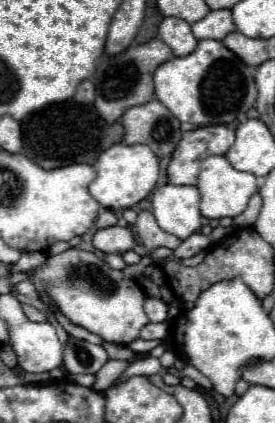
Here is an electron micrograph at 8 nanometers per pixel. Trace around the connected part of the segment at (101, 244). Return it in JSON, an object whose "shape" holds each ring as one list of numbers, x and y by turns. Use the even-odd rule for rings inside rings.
{"shape":[[111,226,93,234,93,246,105,254,123,254,135,246,135,238,129,228]]}

